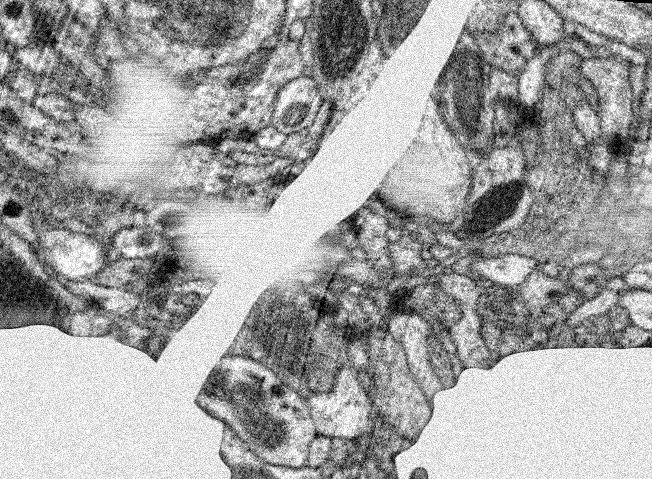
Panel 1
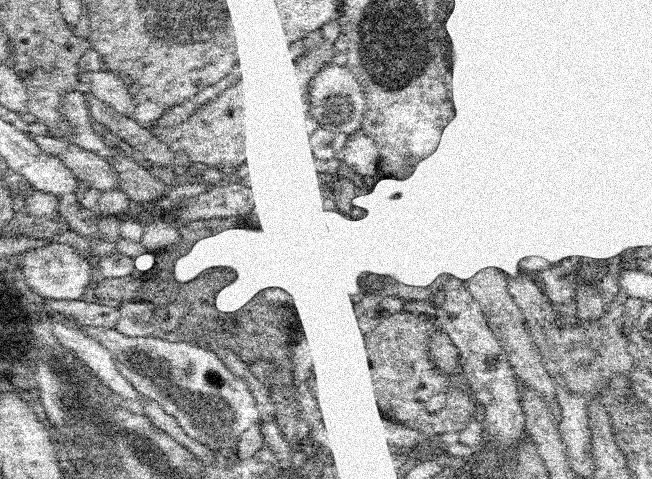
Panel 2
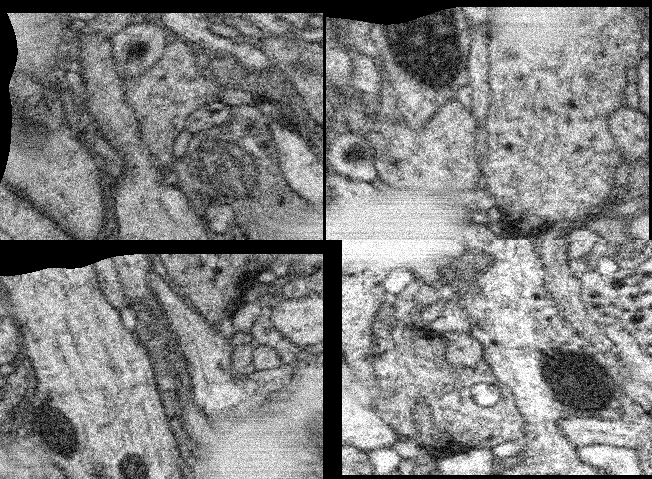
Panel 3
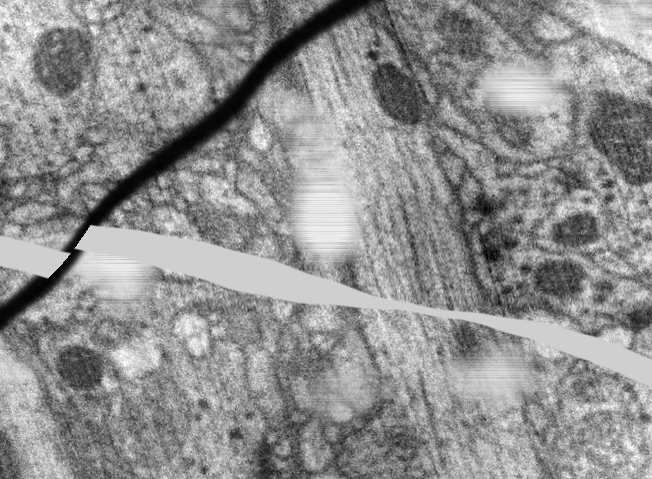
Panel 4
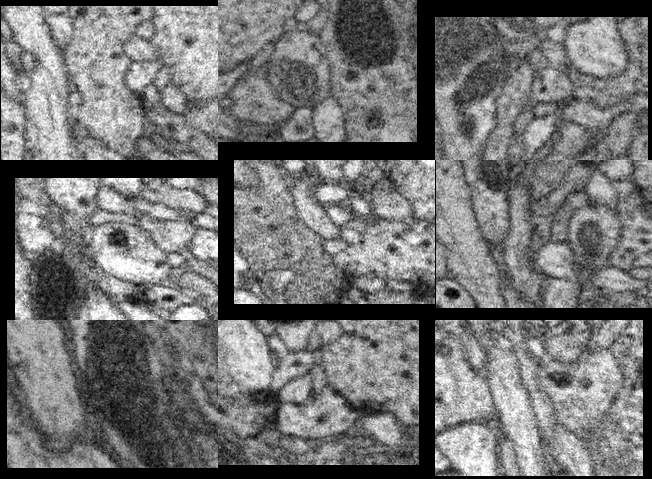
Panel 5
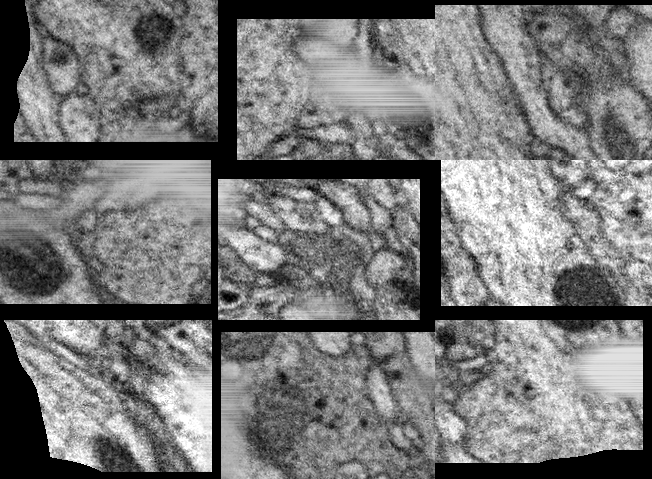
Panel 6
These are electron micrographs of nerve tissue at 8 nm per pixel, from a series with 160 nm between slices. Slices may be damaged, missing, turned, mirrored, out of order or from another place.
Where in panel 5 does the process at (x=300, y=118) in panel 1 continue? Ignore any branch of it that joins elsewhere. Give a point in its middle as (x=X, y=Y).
(x=299, y=71)

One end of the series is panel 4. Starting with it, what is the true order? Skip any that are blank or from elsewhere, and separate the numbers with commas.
4, 6, 3, 5, 2, 1

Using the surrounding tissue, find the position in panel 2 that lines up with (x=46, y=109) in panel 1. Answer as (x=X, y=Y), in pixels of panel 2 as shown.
(x=51, y=136)

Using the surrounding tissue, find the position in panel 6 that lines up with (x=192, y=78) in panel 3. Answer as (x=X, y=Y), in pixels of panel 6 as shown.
(x=201, y=225)

